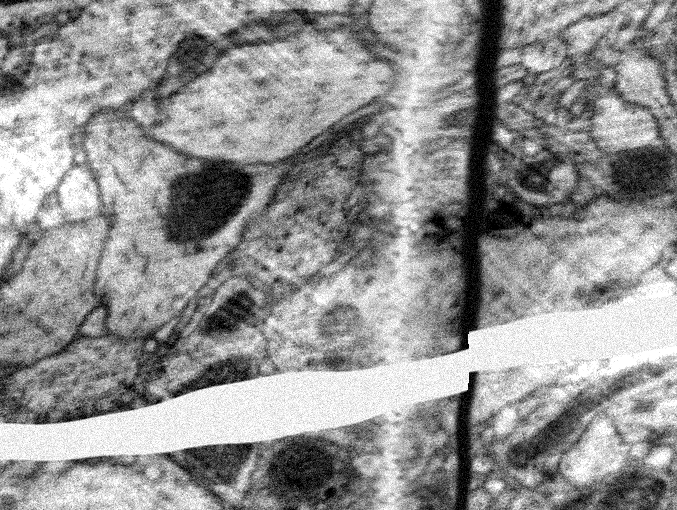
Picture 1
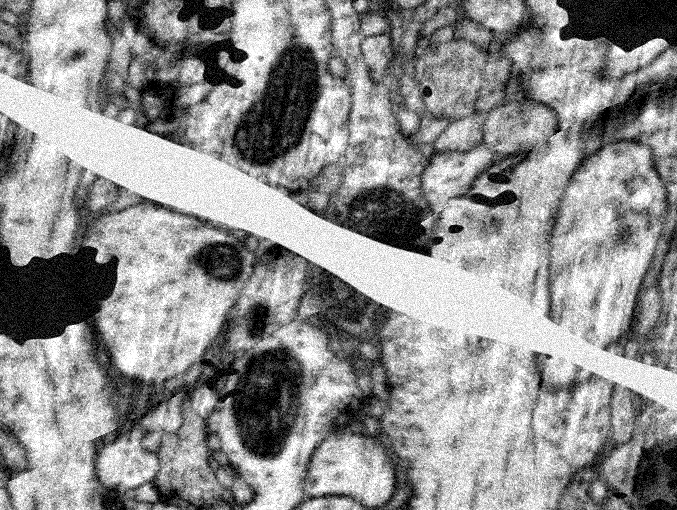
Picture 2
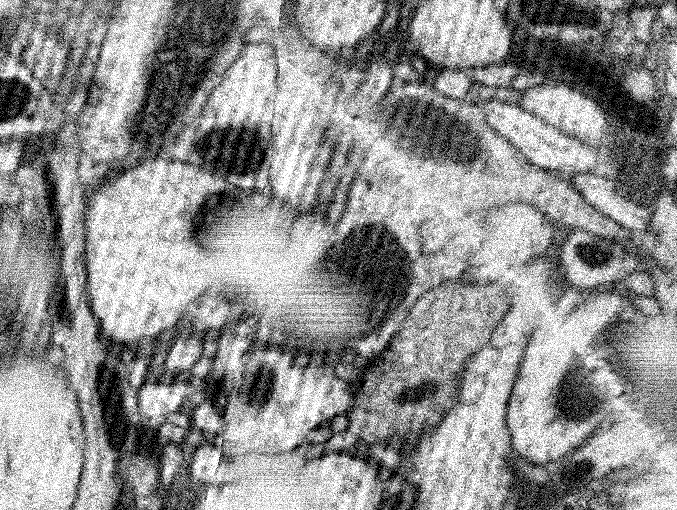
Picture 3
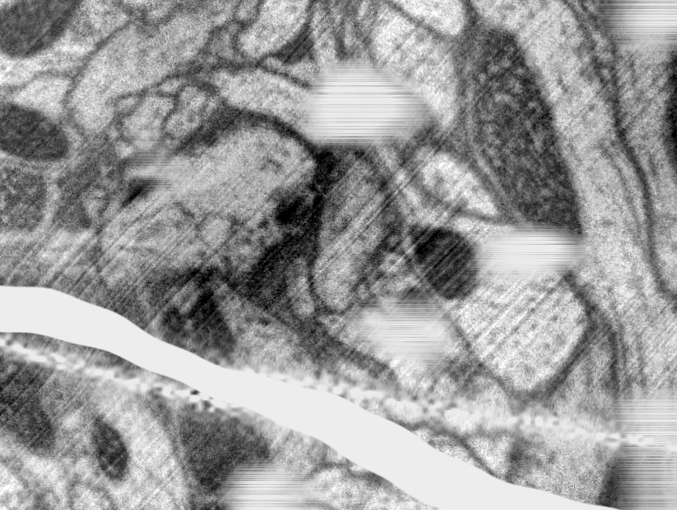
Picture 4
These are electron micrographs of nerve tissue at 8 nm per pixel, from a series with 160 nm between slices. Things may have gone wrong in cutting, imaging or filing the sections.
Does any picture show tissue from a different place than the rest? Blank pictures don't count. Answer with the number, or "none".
1

